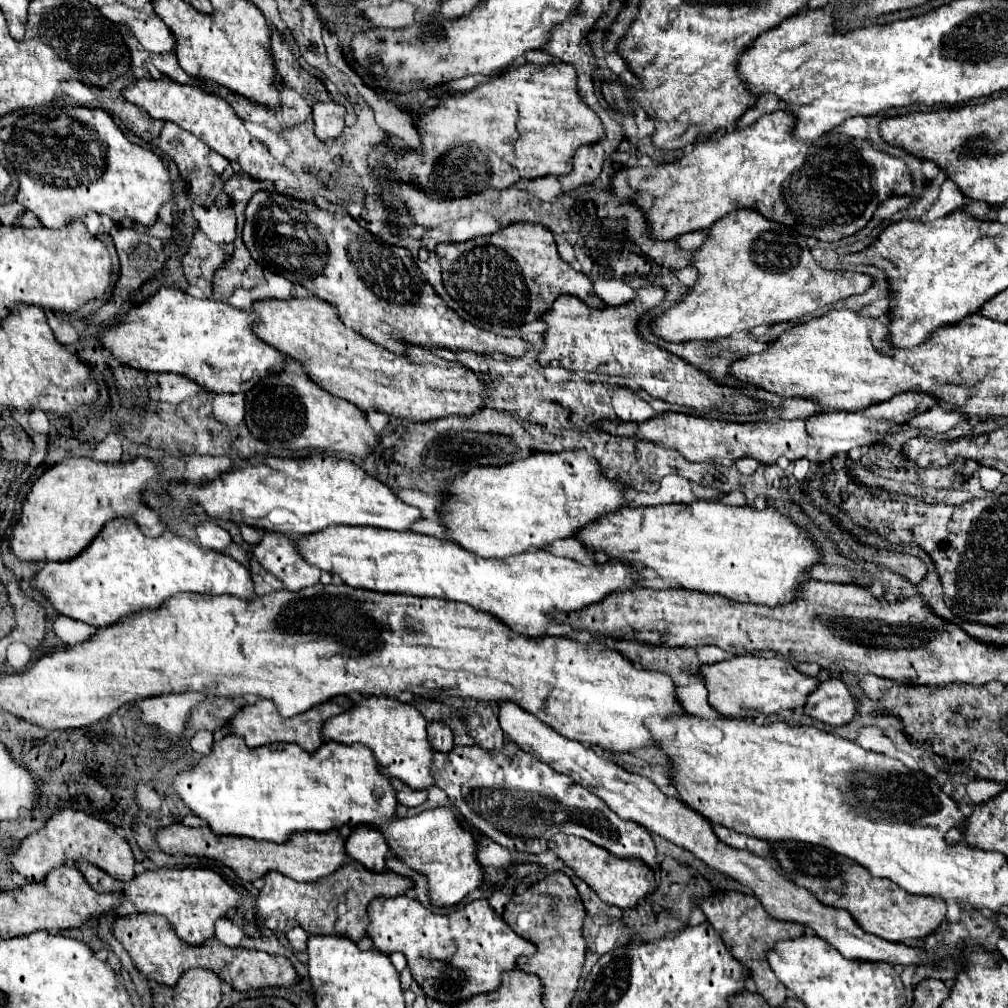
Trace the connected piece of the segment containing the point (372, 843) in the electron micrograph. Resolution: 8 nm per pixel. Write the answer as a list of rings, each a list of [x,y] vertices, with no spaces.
[[[358,825],[346,839],[346,853],[362,863],[368,871],[380,873],[386,865],[388,843],[384,843],[384,835],[380,835],[378,829],[372,829],[370,825]]]

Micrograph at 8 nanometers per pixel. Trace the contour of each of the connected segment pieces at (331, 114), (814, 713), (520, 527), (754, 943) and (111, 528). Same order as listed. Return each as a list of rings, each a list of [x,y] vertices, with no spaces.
[[[336,101],[314,103],[312,117],[314,117],[316,135],[320,139],[336,139],[344,129],[344,115],[346,115],[346,107]]]
[[[826,679],[810,693],[806,713],[832,727],[846,725],[858,715],[858,701],[842,679]]]
[[[586,451],[534,453],[524,461],[514,461],[502,467],[474,467],[464,477],[458,477],[452,485],[448,485],[452,501],[446,503],[442,521],[448,527],[454,543],[482,557],[504,559],[506,555],[544,549],[562,537],[574,537],[582,527],[598,521],[604,515],[616,513],[618,509],[626,507],[626,489],[628,485],[622,479],[606,477],[600,463],[596,463],[596,459],[592,459],[592,455]]]
[[[724,891],[718,895],[712,895],[710,899],[702,899],[698,903],[704,913],[708,915],[710,925],[716,929],[716,933],[722,937],[724,945],[728,947],[728,951],[742,963],[746,965],[746,969],[750,971],[750,977],[754,979],[758,993],[774,1007],[780,1007],[780,1003],[786,1001],[786,987],[776,979],[776,975],[772,973],[766,957],[768,951],[782,939],[794,939],[794,937],[802,937],[804,935],[804,925],[798,923],[790,923],[790,921],[780,921],[776,917],[772,917],[762,903],[754,897],[754,895],[744,895],[740,891]]]
[[[112,519],[104,525],[100,535],[74,559],[68,561],[48,561],[32,581],[34,587],[44,591],[44,595],[52,601],[54,609],[60,611],[66,617],[84,621],[94,627],[108,627],[118,623],[120,619],[140,613],[140,611],[152,611],[160,607],[164,601],[168,601],[176,593],[210,593],[210,595],[222,595],[230,593],[242,599],[256,599],[254,591],[254,579],[248,567],[232,559],[230,555],[224,555],[220,551],[204,549],[196,541],[178,537],[178,535],[166,535],[166,537],[146,537],[138,523],[132,519]]]

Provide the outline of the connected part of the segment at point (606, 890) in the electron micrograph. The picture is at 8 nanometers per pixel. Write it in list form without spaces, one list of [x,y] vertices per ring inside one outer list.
[[[558,833],[548,841],[548,847],[570,869],[574,869],[574,873],[580,879],[584,879],[598,893],[598,897],[608,905],[616,905],[620,909],[632,909],[632,907],[638,905],[640,899],[648,897],[658,887],[658,877],[656,877],[654,869],[640,863],[638,859],[618,859],[622,863],[608,863],[608,861],[612,861],[610,857],[614,857],[614,855],[608,855],[608,851],[604,851],[602,847],[596,847],[594,843],[588,843],[586,839]]]

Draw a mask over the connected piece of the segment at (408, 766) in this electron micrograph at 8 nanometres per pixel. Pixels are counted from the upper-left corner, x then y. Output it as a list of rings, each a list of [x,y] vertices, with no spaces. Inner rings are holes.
[[[368,697],[356,703],[350,711],[330,717],[324,723],[324,739],[332,739],[344,745],[362,743],[366,745],[378,763],[378,769],[388,775],[404,781],[412,789],[428,789],[436,785],[432,779],[432,755],[434,749],[428,743],[426,733],[428,721],[424,715],[410,703],[400,703],[394,697]]]

